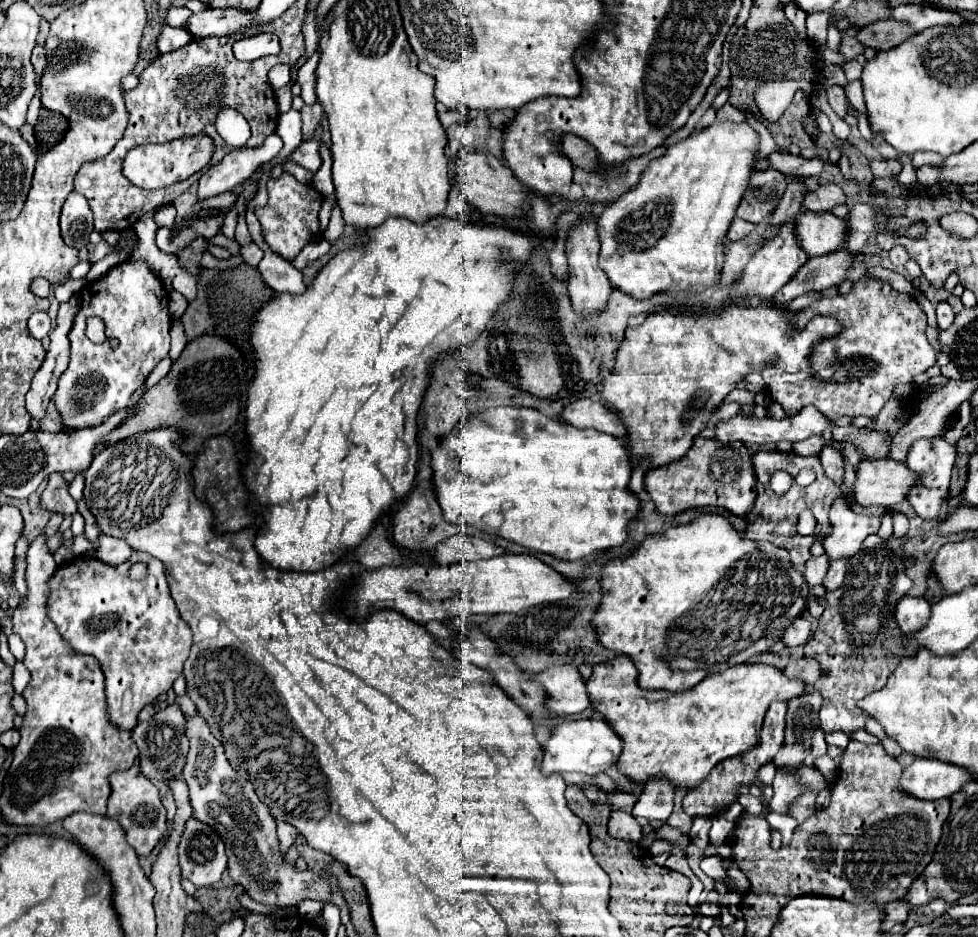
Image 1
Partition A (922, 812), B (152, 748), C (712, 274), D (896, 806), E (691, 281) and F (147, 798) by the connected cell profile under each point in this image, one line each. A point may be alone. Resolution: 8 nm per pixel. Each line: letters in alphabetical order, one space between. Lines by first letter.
A D
B
C E
F

